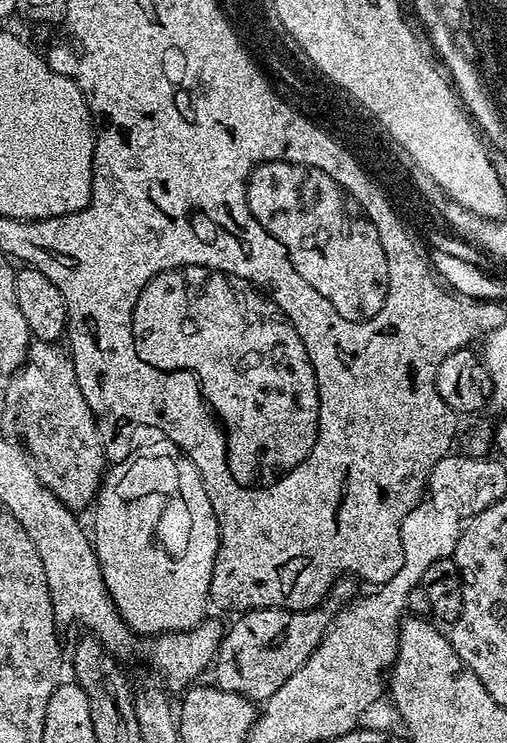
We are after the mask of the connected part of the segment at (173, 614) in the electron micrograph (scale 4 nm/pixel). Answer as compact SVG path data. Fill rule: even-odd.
M156 439L141 452L133 451L124 460L113 463L94 501L94 547L104 572L104 584L128 627L144 638L162 632L184 632L205 619L204 611L210 608L214 558L220 545L220 527L194 462L171 440Z

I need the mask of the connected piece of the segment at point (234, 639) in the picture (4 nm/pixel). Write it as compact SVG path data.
M341 578L333 584L332 591L328 593L324 603L319 608L311 608L305 612L282 610L281 608L254 608L250 612L239 613L233 619L236 621L232 625L230 623L227 625L220 648L216 652L214 661L215 687L227 692L237 692L239 696L252 698L255 697L256 687L259 684L264 684L263 695L267 697L274 694L274 690L278 690L278 686L282 686L282 682L286 682L286 678L290 678L290 674L298 674L298 670L302 670L306 658L310 658L310 654L314 654L314 650L322 642L324 635L328 633L328 627L332 625L332 617L345 604L356 599L358 595L356 587L358 584L355 579Z

